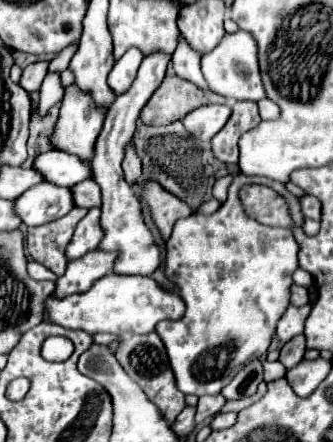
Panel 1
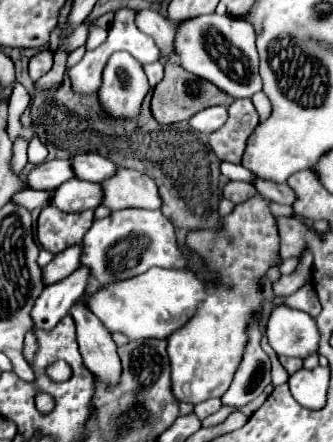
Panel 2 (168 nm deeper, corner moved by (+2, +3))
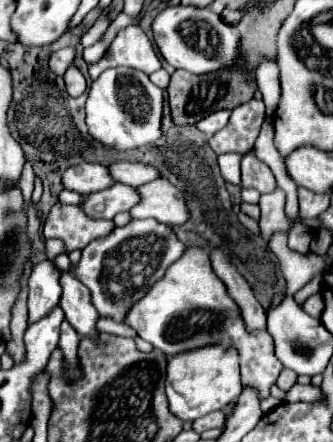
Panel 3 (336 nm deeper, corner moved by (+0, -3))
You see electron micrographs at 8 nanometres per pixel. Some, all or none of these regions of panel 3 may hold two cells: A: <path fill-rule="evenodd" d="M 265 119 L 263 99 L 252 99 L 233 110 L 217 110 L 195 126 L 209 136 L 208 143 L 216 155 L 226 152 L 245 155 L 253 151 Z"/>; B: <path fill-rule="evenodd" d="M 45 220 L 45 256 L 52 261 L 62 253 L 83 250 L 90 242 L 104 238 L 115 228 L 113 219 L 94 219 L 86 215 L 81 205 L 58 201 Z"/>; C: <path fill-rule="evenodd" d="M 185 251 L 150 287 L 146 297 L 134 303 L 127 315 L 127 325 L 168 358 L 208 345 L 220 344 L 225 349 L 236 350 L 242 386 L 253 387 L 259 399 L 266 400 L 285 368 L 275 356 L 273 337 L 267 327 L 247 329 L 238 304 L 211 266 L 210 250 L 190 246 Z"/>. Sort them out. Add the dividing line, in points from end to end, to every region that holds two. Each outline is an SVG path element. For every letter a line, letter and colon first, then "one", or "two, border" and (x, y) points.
A: two, border (231, 110), (227, 122), (209, 137)
B: two, border (45, 239), (59, 238), (64, 243), (66, 251)
C: one

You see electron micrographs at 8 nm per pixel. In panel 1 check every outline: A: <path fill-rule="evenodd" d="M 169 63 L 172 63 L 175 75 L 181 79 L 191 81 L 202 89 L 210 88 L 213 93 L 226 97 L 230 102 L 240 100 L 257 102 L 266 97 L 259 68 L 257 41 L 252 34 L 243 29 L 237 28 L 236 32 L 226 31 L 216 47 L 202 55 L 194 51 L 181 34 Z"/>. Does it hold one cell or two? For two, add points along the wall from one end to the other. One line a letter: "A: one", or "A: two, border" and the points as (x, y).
A: two, border (201, 55), (199, 61), (201, 75), (209, 87)

